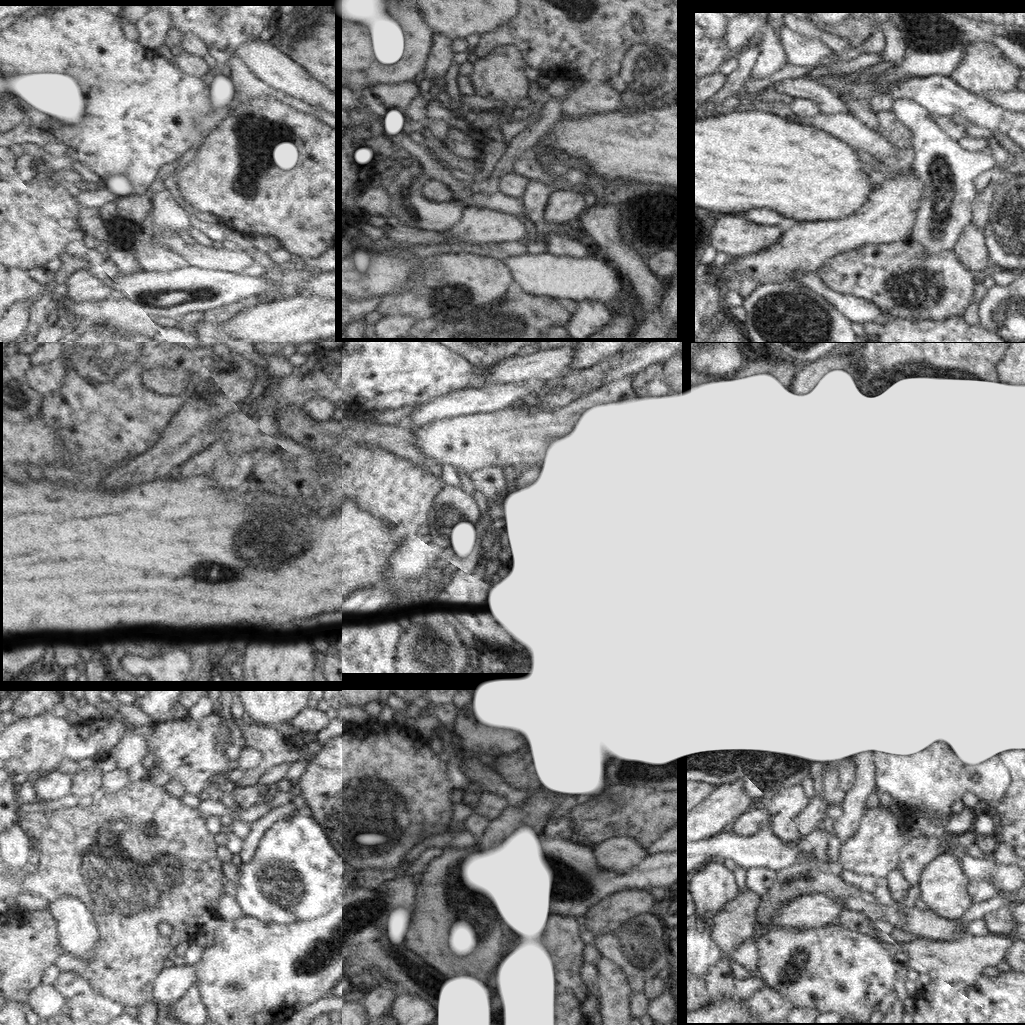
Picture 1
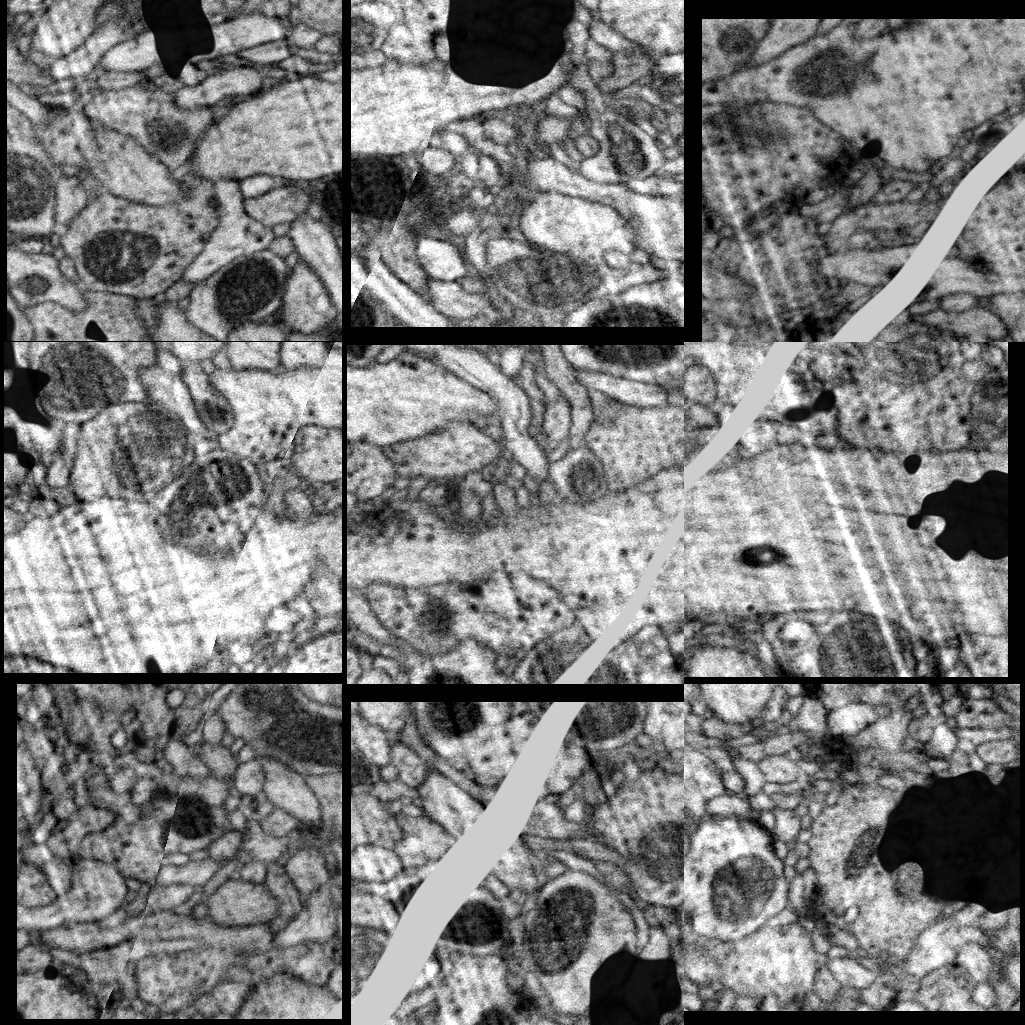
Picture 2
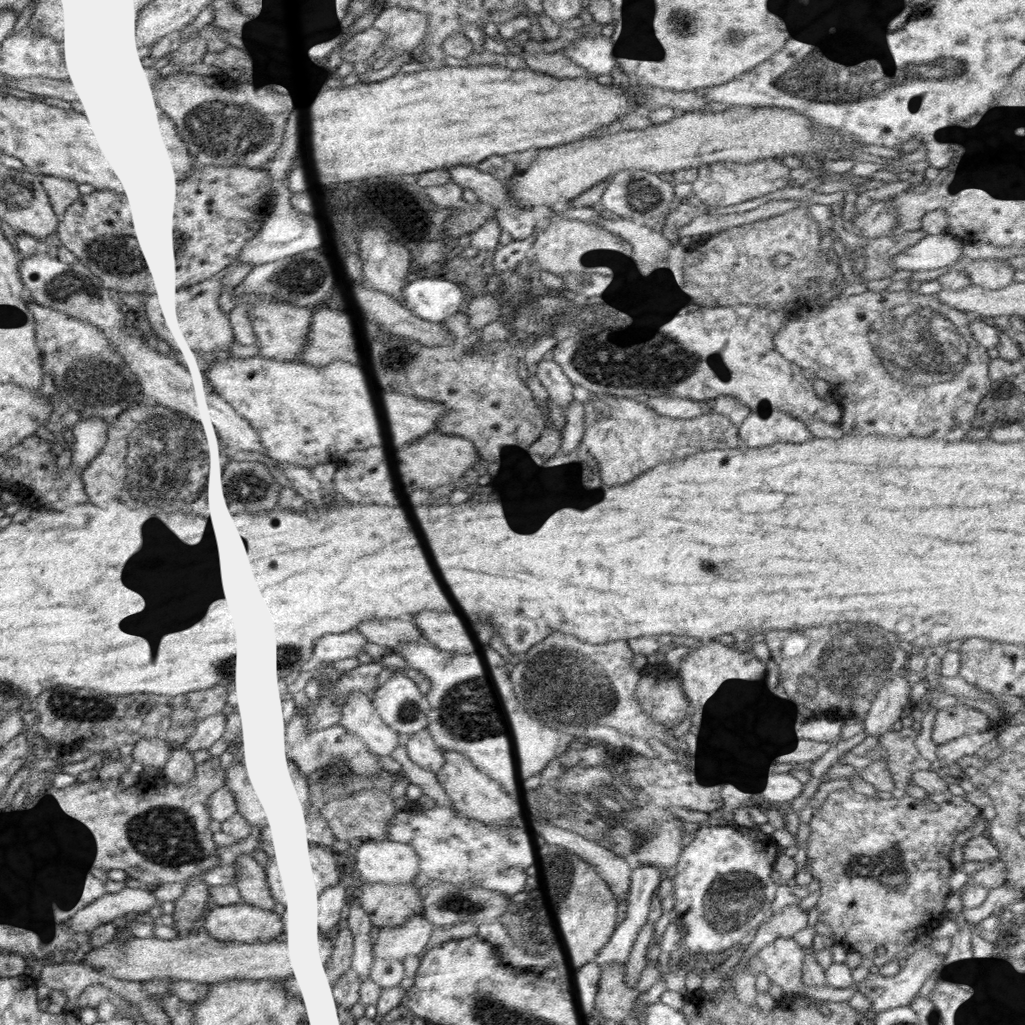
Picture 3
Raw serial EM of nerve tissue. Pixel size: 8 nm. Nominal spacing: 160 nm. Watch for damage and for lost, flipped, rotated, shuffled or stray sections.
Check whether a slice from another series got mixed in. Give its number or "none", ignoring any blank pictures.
none

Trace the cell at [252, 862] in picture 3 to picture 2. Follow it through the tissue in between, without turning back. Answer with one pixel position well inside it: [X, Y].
[278, 883]

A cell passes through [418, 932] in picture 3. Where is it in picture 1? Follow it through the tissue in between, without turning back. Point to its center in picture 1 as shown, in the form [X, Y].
[637, 947]

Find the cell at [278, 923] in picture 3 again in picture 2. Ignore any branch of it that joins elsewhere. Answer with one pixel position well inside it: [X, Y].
[236, 902]

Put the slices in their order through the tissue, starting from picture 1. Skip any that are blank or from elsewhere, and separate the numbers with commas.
1, 2, 3

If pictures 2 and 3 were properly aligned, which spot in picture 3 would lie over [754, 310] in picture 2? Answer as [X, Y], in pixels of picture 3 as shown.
[753, 306]

